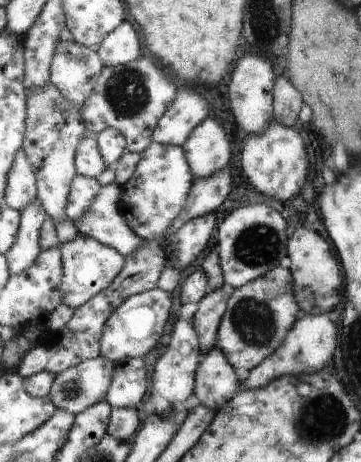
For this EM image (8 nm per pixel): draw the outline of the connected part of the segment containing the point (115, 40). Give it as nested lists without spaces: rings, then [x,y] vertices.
[[[122,22],[98,46],[97,53],[102,57],[104,67],[128,64],[142,54],[140,38],[130,22]]]

